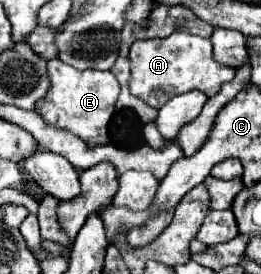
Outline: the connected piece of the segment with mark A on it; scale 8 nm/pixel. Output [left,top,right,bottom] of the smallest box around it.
[128,30,234,108]

